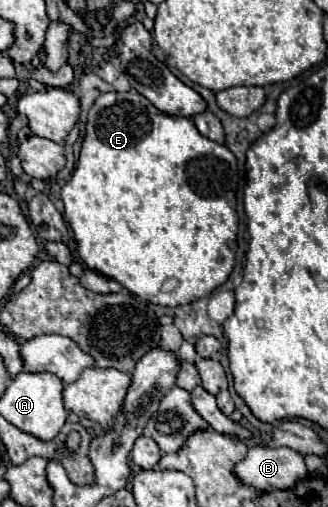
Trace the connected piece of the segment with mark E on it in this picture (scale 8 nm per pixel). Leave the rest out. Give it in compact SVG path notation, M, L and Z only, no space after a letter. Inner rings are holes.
M129 90L105 92L95 100L79 164L71 182L61 188L61 200L77 240L77 254L89 270L117 280L147 302L179 306L209 296L235 266L239 226L235 188L237 158L227 146L201 136L191 118L163 114L137 90Z

